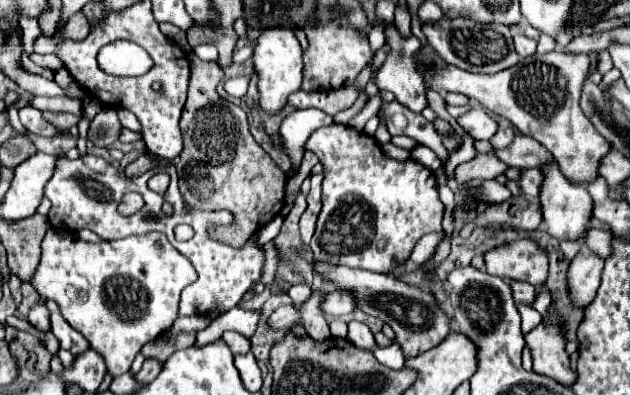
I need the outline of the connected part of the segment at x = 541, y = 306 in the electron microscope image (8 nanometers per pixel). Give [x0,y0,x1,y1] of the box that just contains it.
[532,285,550,317]

